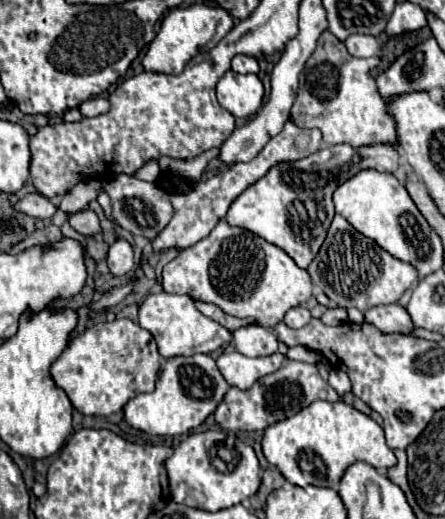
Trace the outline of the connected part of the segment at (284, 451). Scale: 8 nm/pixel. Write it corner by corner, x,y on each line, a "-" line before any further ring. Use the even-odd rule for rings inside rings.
343,401
311,403
297,415
271,425
261,443
265,459
277,467
289,483
299,487
317,485
335,489
345,469
357,461
365,461
379,471
385,471
397,463
393,449
385,443
383,427

